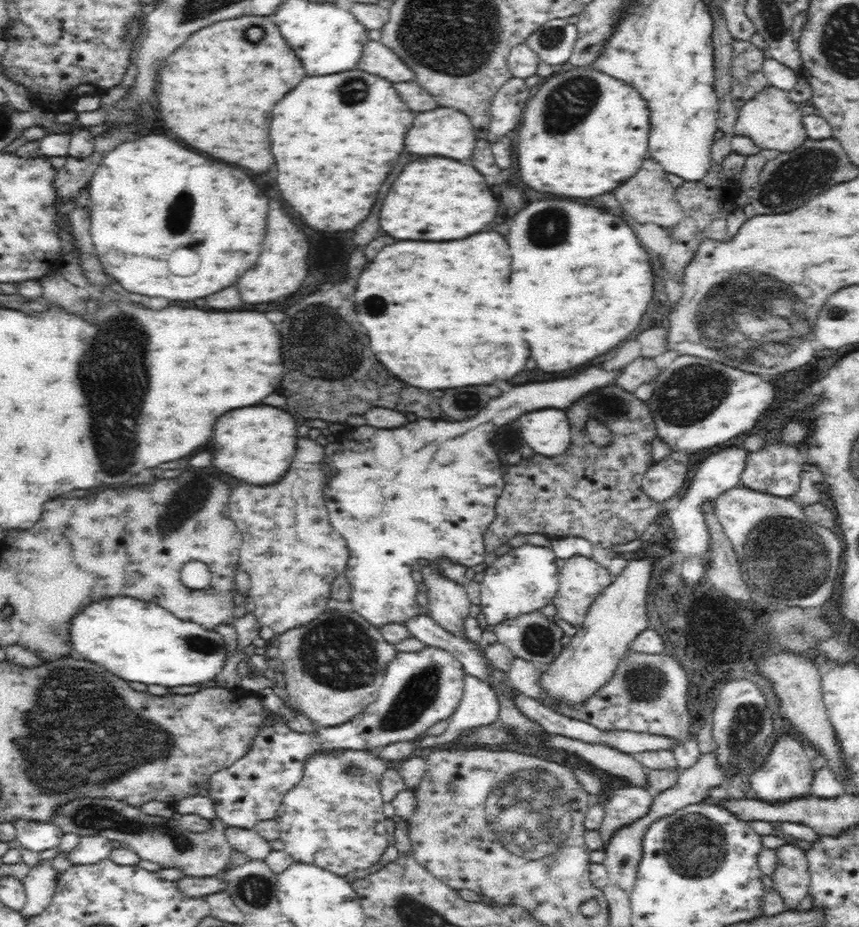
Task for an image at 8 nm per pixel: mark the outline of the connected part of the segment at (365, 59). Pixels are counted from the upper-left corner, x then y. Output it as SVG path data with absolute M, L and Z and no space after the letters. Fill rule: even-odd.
M366 41L361 59L356 69L381 76L392 83L414 81L414 71L410 70L394 50L379 41Z

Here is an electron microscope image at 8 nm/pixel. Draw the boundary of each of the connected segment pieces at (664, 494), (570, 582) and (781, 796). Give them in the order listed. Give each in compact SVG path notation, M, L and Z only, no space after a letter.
M668 457L649 466L642 478L643 492L657 503L673 502L674 496L686 484L688 465Z
M578 555L566 559L564 566L559 569L559 589L552 600L552 604L556 607L557 617L579 627L584 623L594 599L602 590L610 586L610 578L608 569L594 561L592 557Z
M782 734L775 740L770 754L766 756L764 764L751 774L750 789L756 792L754 798L767 803L785 803L790 799L800 799L810 795L811 782L814 778L814 769L811 760L804 752L804 746L792 734Z

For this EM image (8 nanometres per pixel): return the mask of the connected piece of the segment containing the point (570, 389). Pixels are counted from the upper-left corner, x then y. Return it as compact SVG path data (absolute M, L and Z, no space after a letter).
M590 366L570 378L532 382L514 388L532 388L532 410L568 408L593 390L616 385L616 378L620 372L620 369L600 370L600 366Z

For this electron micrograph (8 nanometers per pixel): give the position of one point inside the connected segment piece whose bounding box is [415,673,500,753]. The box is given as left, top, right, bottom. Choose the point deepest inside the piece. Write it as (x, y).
(479, 706)

